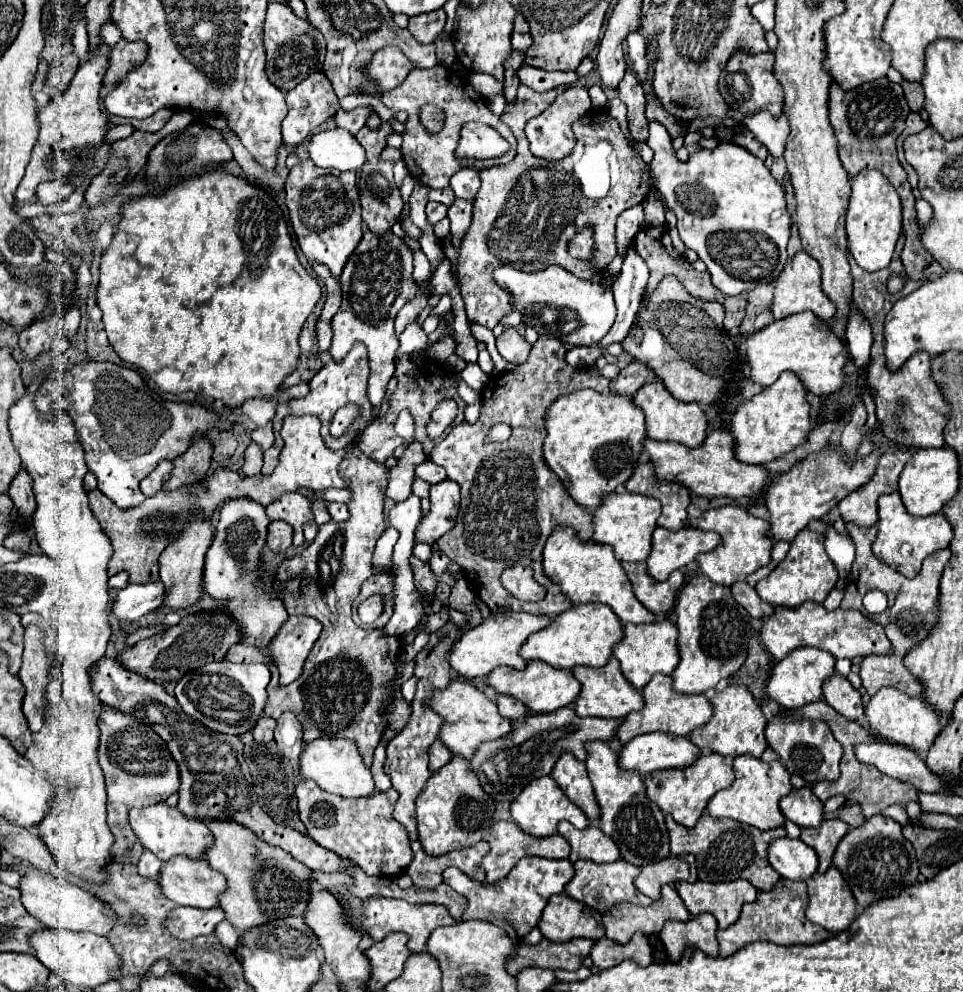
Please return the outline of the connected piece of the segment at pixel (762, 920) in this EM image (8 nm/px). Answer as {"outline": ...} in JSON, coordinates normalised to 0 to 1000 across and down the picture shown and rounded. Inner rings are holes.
{"outline":[[[808,886],[806,892],[800,898],[787,898],[787,904],[783,910],[777,910],[771,914],[771,920],[766,924],[764,930],[760,930],[756,936],[748,936],[744,941],[746,951],[748,951],[748,965],[756,965],[760,961],[764,961],[766,957],[771,957],[775,951],[781,949],[800,949],[806,953],[843,953],[843,951],[854,951],[856,947],[862,945],[862,941],[858,936],[854,936],[852,932],[841,930],[835,924],[835,914],[837,914],[837,890],[833,888],[818,888],[818,886]],[[831,906],[833,908],[833,916],[831,920],[825,924],[818,918],[818,912]]]}

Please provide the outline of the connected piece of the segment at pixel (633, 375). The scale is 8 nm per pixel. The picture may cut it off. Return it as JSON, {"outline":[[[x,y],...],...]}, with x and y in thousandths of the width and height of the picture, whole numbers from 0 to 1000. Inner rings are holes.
{"outline":[[[656,364],[652,370],[648,370],[644,374],[644,378],[640,382],[633,384],[633,396],[656,400],[669,386],[679,384],[679,382],[681,382],[681,378],[671,368]]]}

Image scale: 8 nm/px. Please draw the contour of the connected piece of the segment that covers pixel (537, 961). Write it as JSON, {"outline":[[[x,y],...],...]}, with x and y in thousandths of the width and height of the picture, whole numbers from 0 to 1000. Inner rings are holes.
{"outline":[[[563,945],[559,953],[538,951],[536,961],[525,971],[528,983],[536,983],[544,975],[565,975],[565,977],[590,977],[598,979],[604,967],[613,961],[613,947],[594,947],[588,951],[575,951]]]}

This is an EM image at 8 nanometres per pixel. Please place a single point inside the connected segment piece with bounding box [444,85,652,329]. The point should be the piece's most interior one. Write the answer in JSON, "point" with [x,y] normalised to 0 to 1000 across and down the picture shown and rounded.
{"point":[529,229]}

